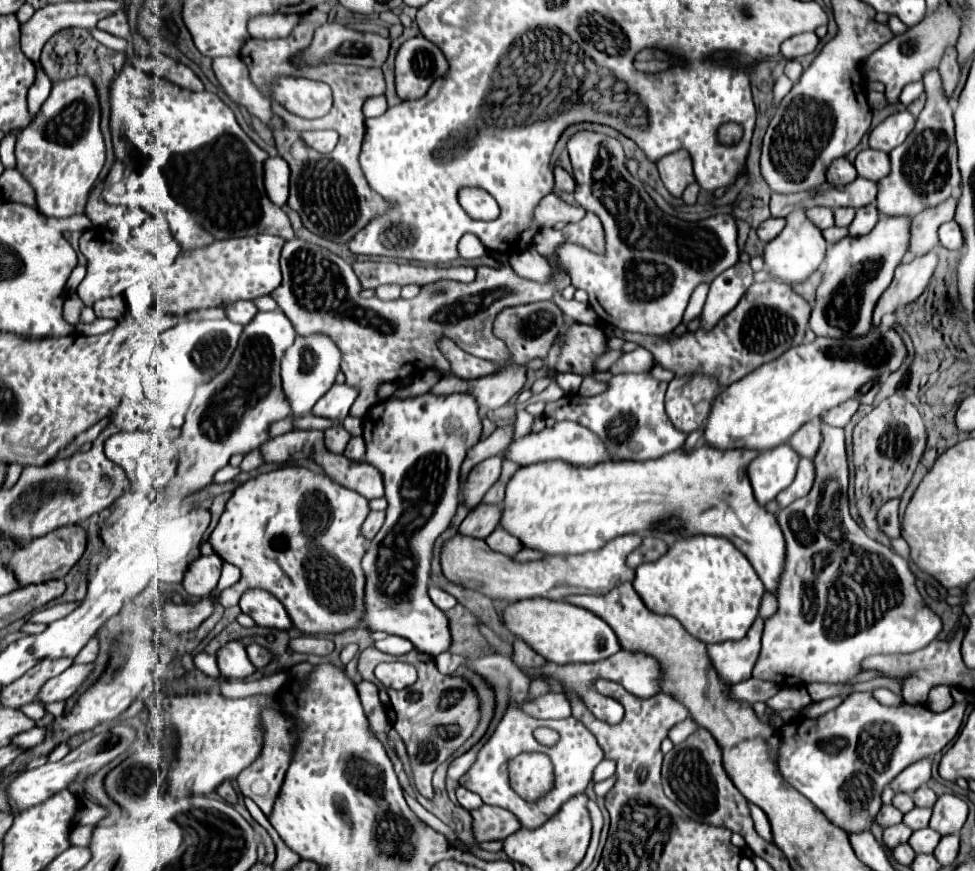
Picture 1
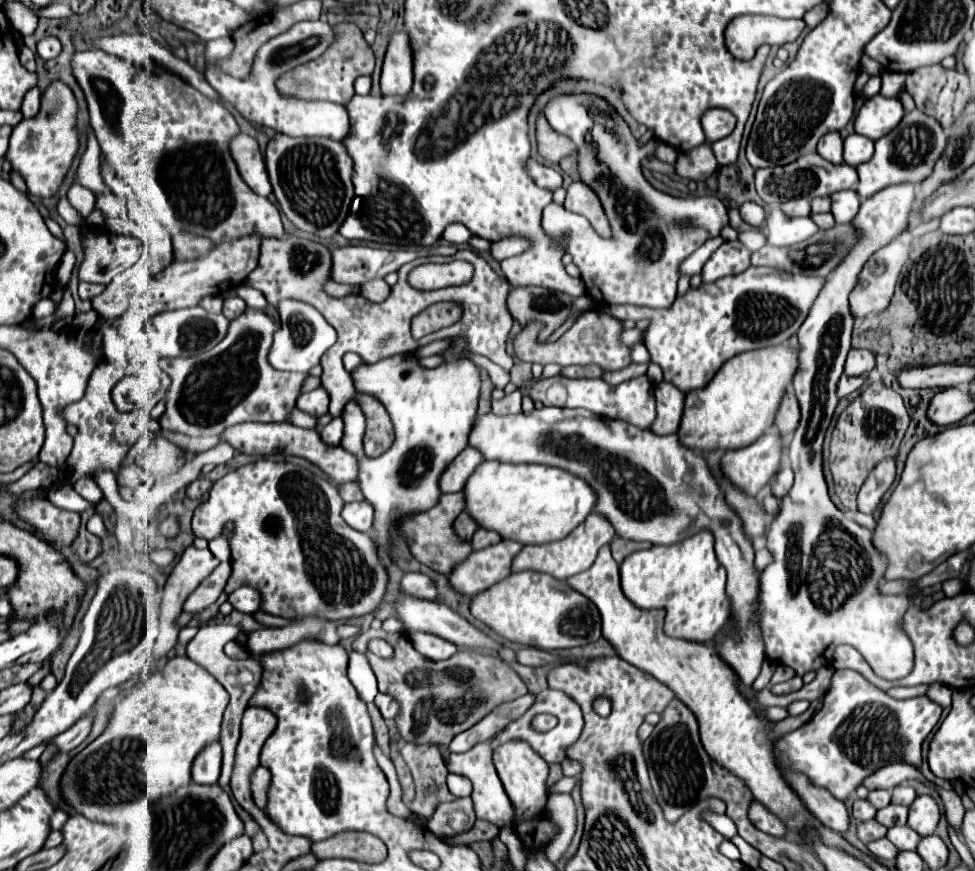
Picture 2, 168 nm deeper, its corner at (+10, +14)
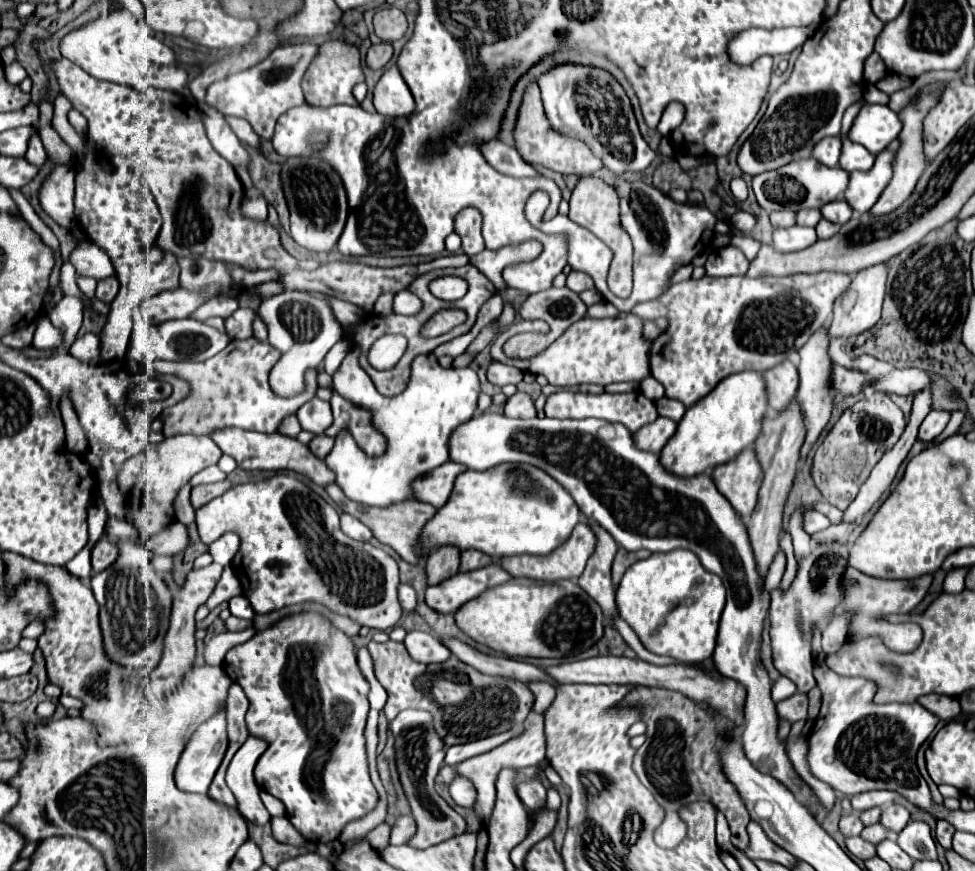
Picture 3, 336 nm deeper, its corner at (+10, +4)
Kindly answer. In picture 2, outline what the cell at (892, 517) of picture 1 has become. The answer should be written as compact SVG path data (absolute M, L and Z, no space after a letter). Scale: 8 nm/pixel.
M884 458L880 464L876 464L876 468L872 470L872 474L868 474L858 492L858 510L864 514L872 514L880 504L884 492L892 486L894 476L896 476L894 458Z

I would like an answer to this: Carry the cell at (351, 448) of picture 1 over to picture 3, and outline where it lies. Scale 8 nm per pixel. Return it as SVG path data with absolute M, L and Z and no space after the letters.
M326 434L316 436L316 438L308 444L308 448L310 448L312 452L316 452L316 456L320 456L320 458L326 458L328 452L332 450L332 446L334 446L334 438L330 438L330 436L326 436Z

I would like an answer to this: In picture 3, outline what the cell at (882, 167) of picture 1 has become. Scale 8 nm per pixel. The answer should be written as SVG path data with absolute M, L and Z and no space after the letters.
M852 140L842 142L842 156L840 156L840 168L846 172L854 170L870 170L874 164L874 156L860 144Z

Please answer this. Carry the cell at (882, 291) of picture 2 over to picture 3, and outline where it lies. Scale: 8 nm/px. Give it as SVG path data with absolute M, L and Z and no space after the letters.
M876 264L868 270L860 270L854 278L848 290L836 298L834 304L834 318L828 334L834 336L854 336L864 330L870 330L882 316L882 304L884 304L884 292L886 292L886 278L888 278L888 266Z

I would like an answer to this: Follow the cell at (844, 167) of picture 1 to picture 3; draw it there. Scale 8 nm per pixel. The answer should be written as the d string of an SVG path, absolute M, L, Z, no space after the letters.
M828 136L828 138L820 140L820 144L814 146L814 158L832 168L832 166L838 164L840 150L842 150L842 140L836 138L836 136L834 136L834 138Z

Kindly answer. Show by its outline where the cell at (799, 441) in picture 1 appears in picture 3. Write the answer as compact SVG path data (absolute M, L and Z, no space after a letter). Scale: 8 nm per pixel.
M790 360L770 368L764 372L766 390L768 390L768 406L772 412L780 414L794 400L798 390L798 370Z

